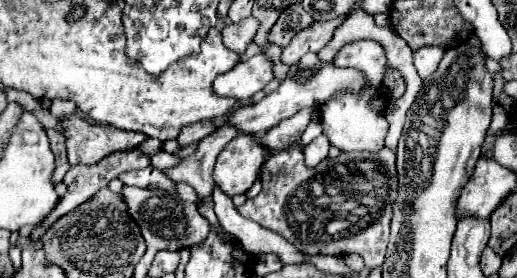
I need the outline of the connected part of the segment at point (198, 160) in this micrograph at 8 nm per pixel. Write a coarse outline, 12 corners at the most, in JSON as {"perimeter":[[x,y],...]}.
{"perimeter":[[222,122],[192,156],[166,172],[188,182],[204,200],[212,194],[216,156],[238,136]]}

